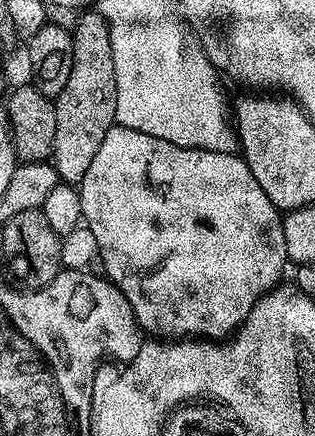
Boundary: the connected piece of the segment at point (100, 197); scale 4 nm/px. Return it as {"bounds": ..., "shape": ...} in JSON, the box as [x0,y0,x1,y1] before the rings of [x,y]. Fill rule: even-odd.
{"bounds":[77,125,288,340],"shape":[[[114,125],[105,132],[105,140],[101,140],[101,148],[97,148],[97,156],[93,156],[93,164],[89,164],[89,172],[85,172],[83,181],[77,189],[81,196],[81,212],[83,222],[93,232],[99,249],[98,261],[103,262],[102,273],[129,300],[131,312],[138,329],[143,330],[155,340],[223,340],[234,335],[243,325],[259,300],[280,285],[283,265],[288,265],[285,248],[285,232],[281,212],[265,196],[265,188],[257,184],[253,172],[249,172],[247,161],[239,154],[225,152],[209,152],[208,150],[190,150],[177,144],[169,144],[165,140],[157,140],[157,136],[149,136],[145,132],[137,132],[133,128]]]}

